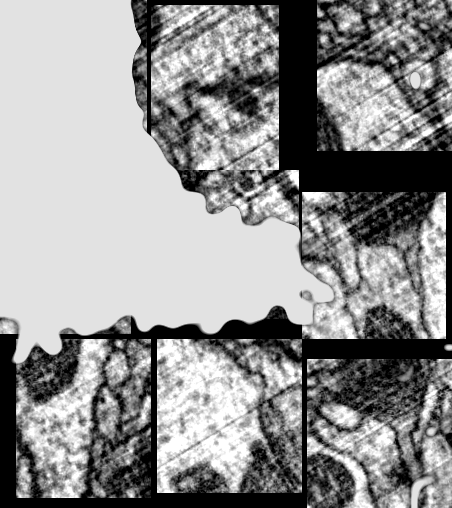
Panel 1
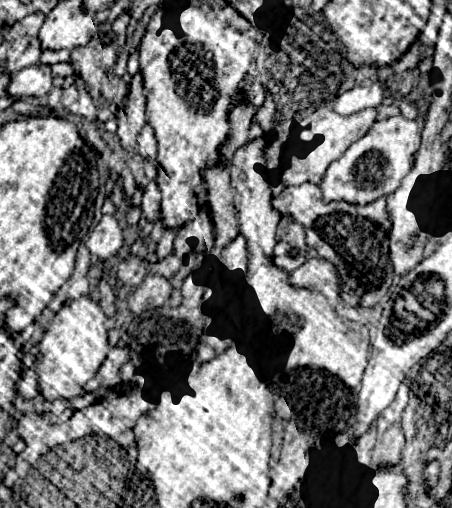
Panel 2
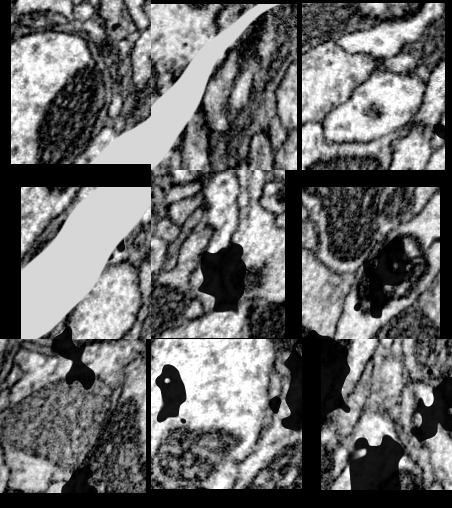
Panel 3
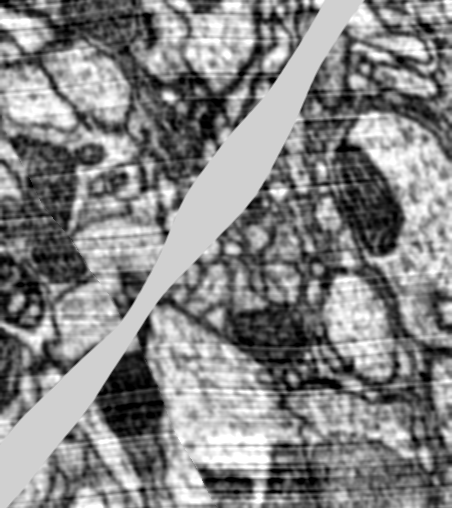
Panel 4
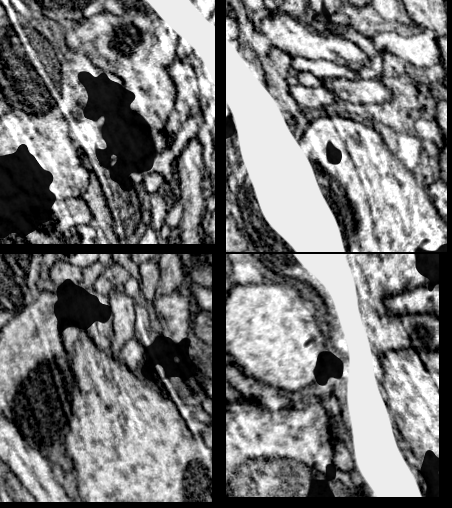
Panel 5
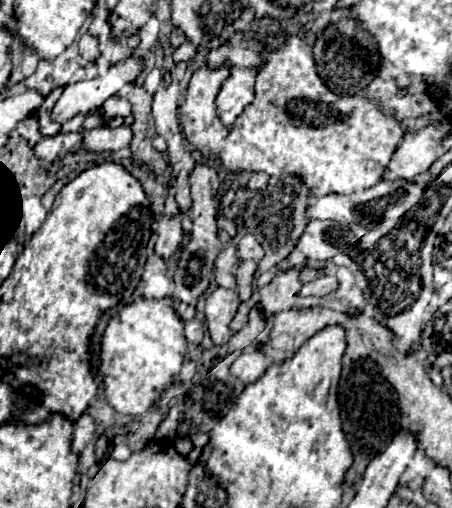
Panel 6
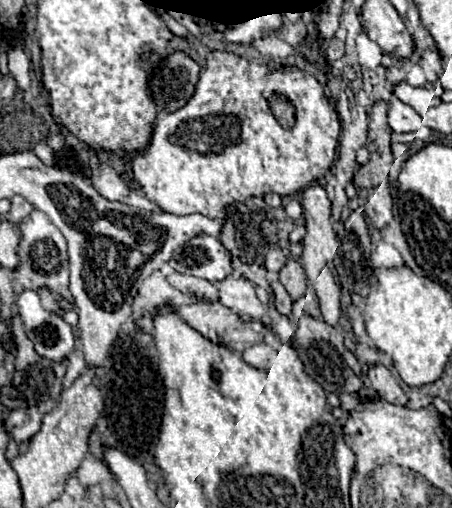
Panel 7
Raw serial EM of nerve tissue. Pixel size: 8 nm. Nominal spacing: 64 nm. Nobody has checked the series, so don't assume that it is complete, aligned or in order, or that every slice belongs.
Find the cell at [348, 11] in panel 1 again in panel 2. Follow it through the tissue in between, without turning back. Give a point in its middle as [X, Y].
[35, 81]

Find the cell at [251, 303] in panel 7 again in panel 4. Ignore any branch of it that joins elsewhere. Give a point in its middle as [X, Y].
[212, 291]

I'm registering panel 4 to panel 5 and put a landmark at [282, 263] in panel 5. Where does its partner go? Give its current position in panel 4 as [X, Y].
[379, 249]

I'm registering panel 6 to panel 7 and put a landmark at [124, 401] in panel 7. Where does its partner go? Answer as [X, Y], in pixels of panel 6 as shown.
[382, 403]

